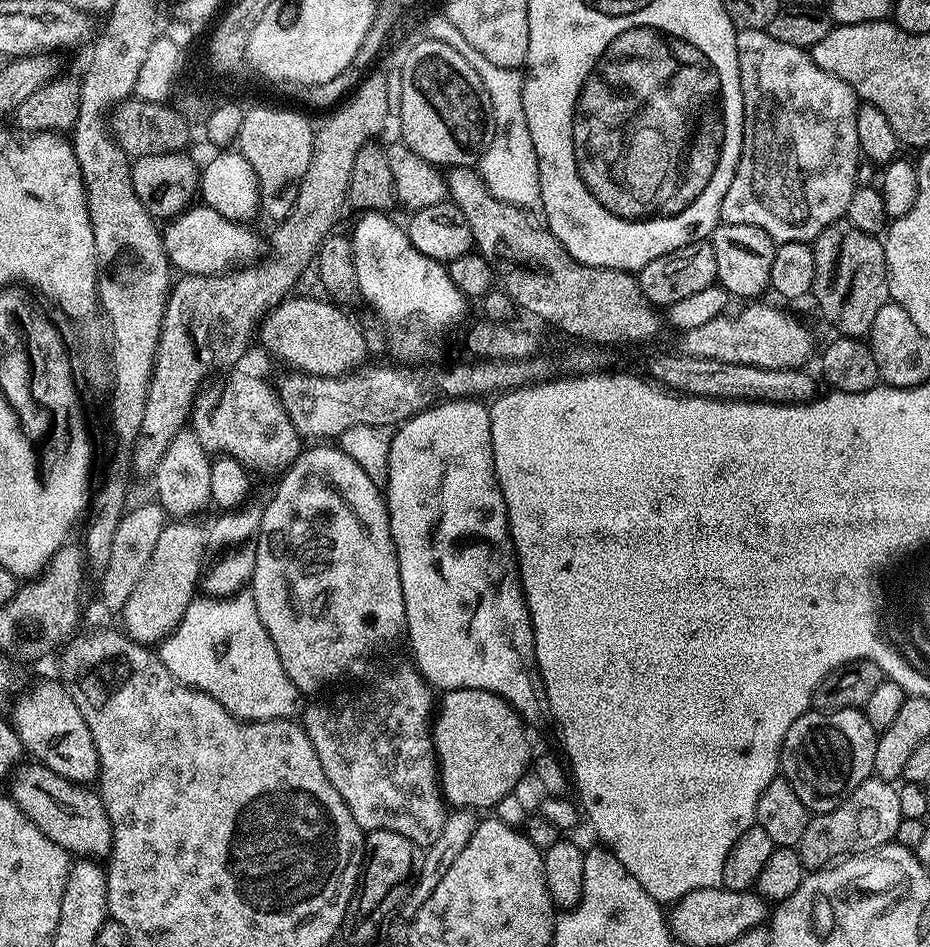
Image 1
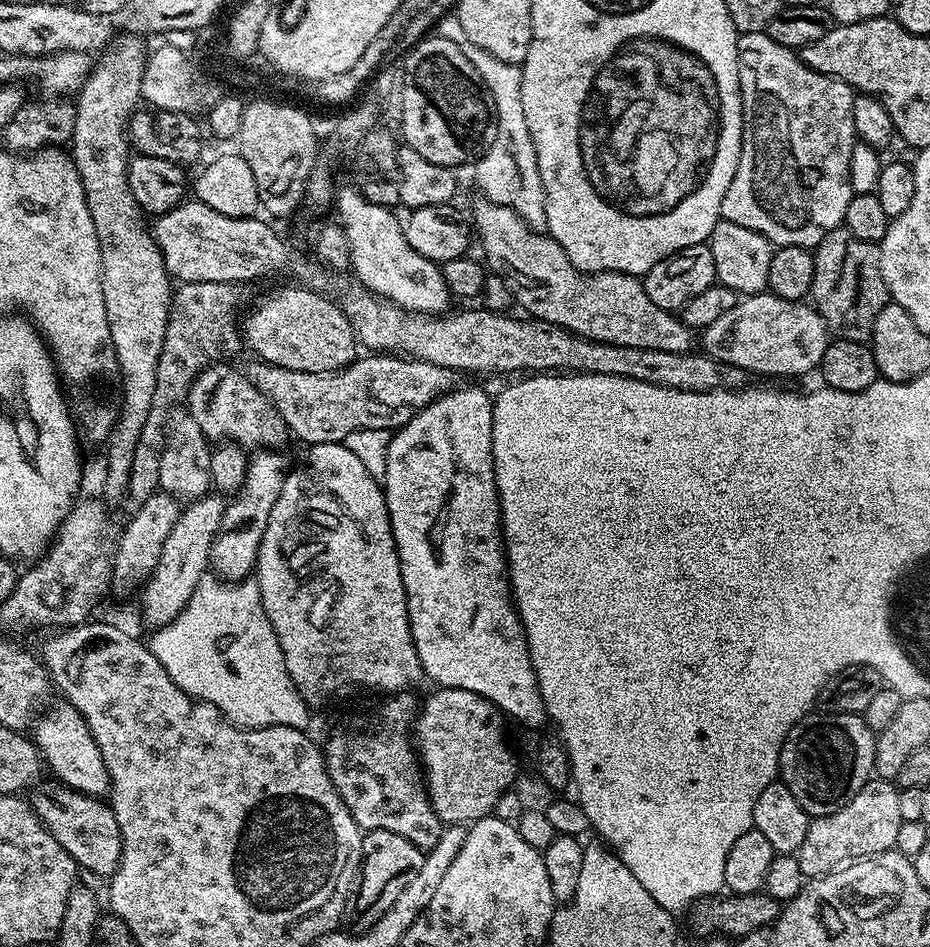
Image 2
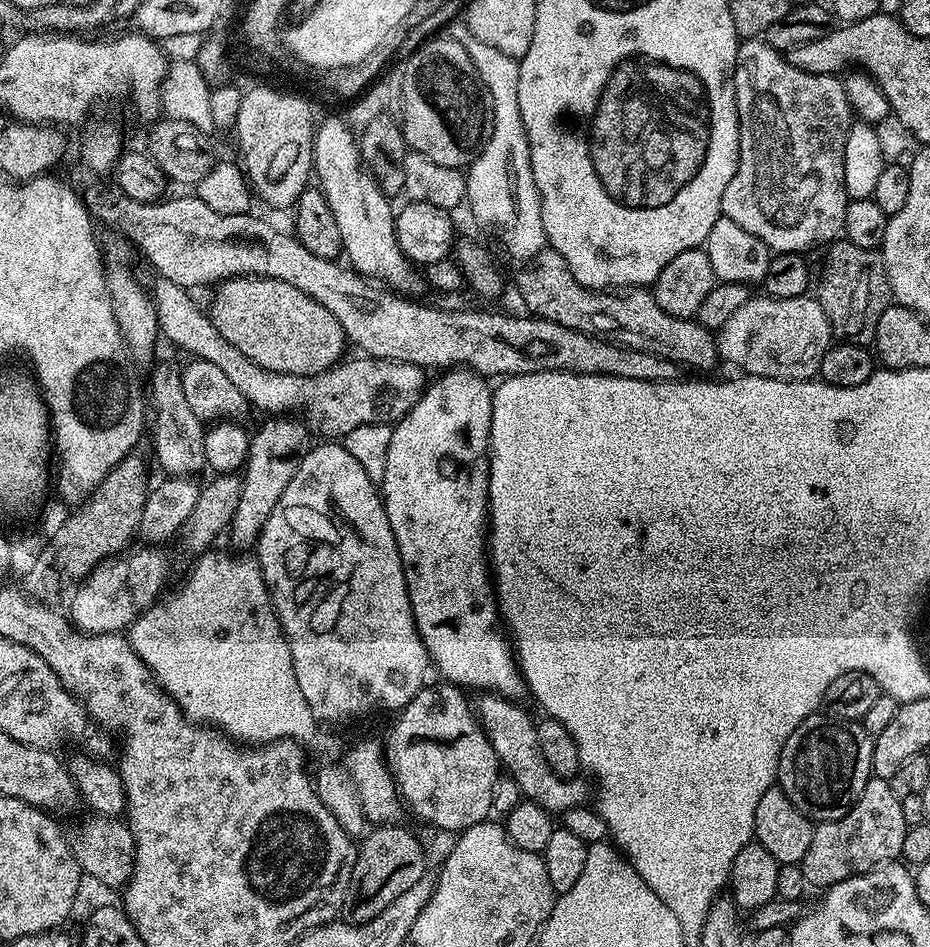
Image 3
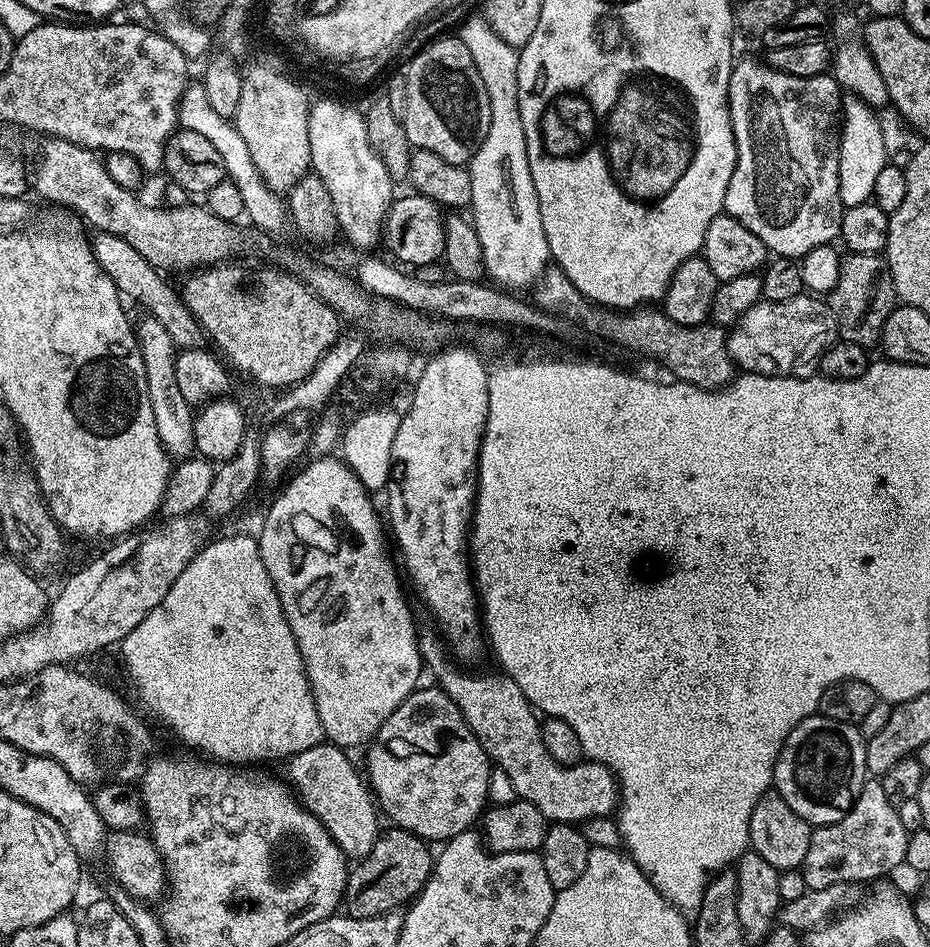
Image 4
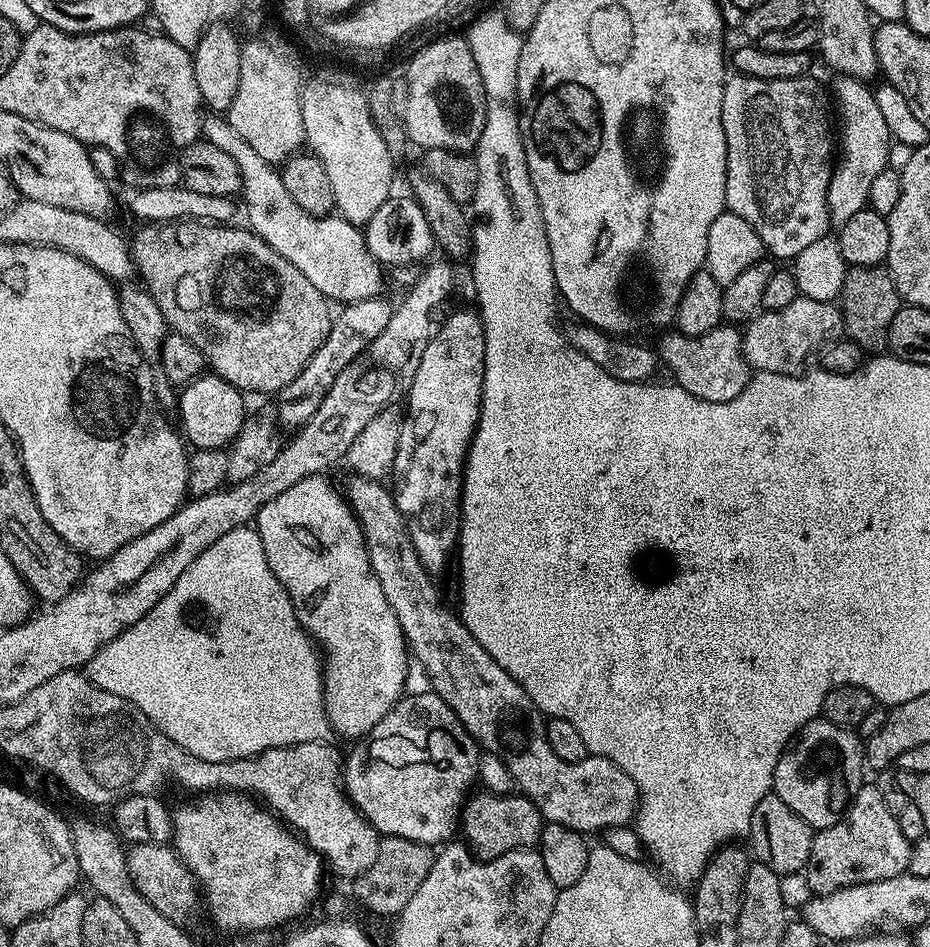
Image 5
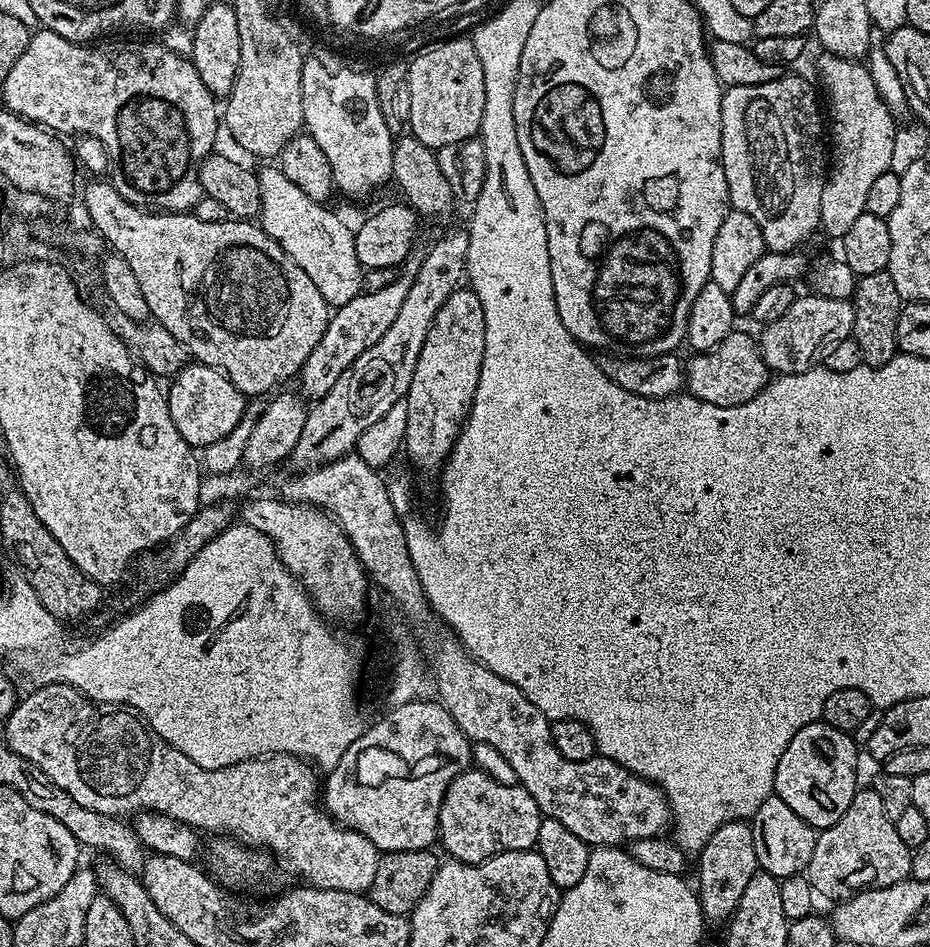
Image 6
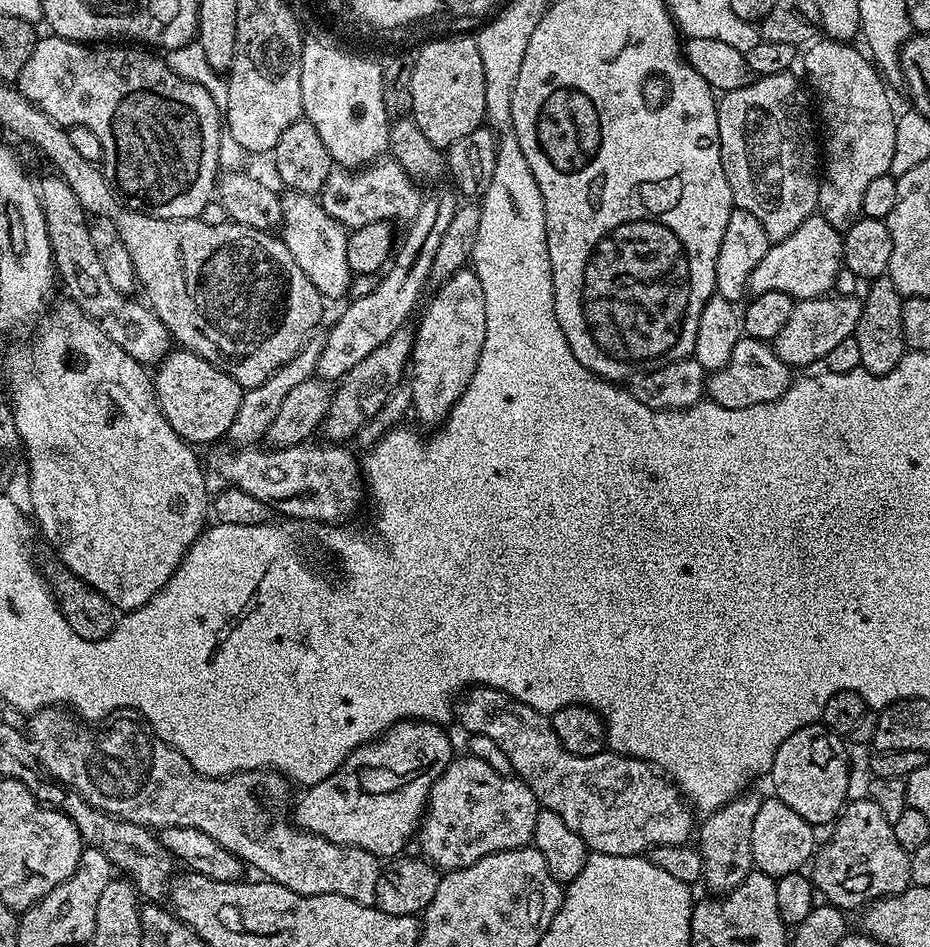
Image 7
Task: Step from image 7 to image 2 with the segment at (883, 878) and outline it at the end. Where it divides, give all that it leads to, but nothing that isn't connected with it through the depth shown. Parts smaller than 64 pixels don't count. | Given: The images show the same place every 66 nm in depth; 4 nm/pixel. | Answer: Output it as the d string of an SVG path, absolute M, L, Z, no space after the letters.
M872 778L862 786L862 790L858 790L858 794L854 794L854 798L850 798L850 802L846 802L846 806L834 814L811 817L806 838L794 854L798 866L802 866L804 877L826 876L845 864L893 851L898 842L898 826L903 822L899 796L895 783Z

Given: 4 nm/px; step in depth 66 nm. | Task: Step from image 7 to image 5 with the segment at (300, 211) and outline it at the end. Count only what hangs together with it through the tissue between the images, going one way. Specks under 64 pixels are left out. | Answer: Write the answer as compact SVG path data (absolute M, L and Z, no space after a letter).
M212 118L204 126L207 143L218 146L239 166L243 186L241 195L246 204L247 225L257 236L298 270L329 301L340 304L356 303L379 297L384 286L383 267L370 254L363 231L338 214L312 216L307 214L287 193L280 172L255 153L241 136L222 118Z

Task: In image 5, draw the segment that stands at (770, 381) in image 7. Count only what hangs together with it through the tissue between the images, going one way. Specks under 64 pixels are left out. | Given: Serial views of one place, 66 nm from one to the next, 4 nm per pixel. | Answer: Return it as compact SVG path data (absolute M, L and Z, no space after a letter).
M721 322L714 330L701 336L683 336L681 332L669 331L660 340L658 356L672 367L671 379L682 386L694 398L702 398L706 402L730 402L730 398L738 398L742 390L746 390L754 372L749 368L744 357L742 332L739 327L728 322Z

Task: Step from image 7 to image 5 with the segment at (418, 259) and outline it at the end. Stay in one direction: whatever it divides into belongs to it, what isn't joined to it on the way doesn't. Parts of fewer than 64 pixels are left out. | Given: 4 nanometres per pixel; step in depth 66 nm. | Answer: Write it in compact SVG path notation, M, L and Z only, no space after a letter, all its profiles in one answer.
M375 298L349 303L340 310L340 316L338 312L332 321L332 329L326 340L306 362L301 374L298 374L298 377L278 394L280 404L276 406L277 419L285 427L288 425L299 428L310 418L314 418L314 410L322 406L322 398L326 398L330 386L334 386L334 378L338 378L338 374L342 374L342 370L346 370L346 366L350 366L350 362L358 358L358 354L366 351L370 342L374 342L374 338L382 334L382 330L386 330L386 322L390 322L392 317L393 305L387 304L384 298Z

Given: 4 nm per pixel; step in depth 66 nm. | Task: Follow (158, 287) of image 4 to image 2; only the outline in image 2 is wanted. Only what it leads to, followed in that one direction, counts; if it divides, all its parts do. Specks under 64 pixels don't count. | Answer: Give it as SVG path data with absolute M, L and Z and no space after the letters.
M368 354L368 357L357 358L352 363L346 365L345 368L338 369L336 372L324 373L303 373L302 370L286 370L279 368L273 364L265 364L263 362L255 362L246 370L246 376L252 381L253 386L257 388L273 406L278 410L278 414L282 414L282 418L286 422L289 433L293 437L296 436L300 440L305 440L305 445L311 446L314 444L339 444L345 440L350 434L354 434L354 430L362 430L363 428L373 428L374 430L382 430L383 428L395 430L401 428L406 422L410 422L410 418L414 418L414 414L418 414L428 404L434 403L439 396L445 396L453 388L461 383L461 373L454 371L453 368L446 366L434 366L430 362L422 362L421 360L414 360L411 358L401 358L396 354Z

